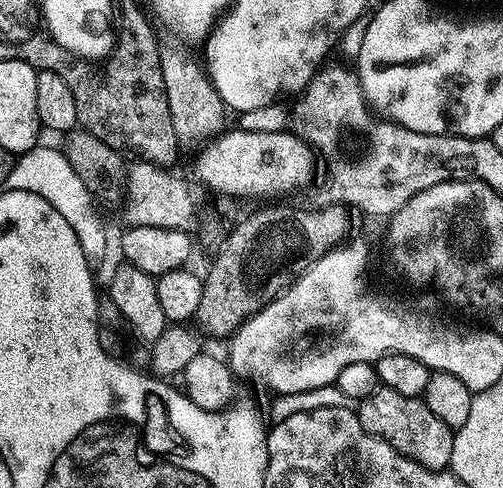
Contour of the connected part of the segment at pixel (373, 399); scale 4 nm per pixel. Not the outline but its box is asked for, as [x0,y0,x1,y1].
[357,387,455,471]

